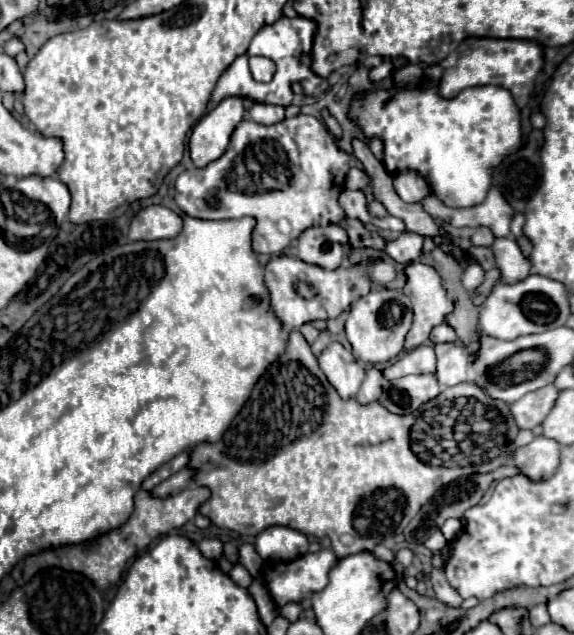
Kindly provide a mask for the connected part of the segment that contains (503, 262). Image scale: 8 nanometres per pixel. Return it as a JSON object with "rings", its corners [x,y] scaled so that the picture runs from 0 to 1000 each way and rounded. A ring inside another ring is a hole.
{"rings":[[[866,375],[859,397],[880,447],[901,447],[901,441],[915,441],[925,431],[925,409],[908,397],[897,375]]]}

